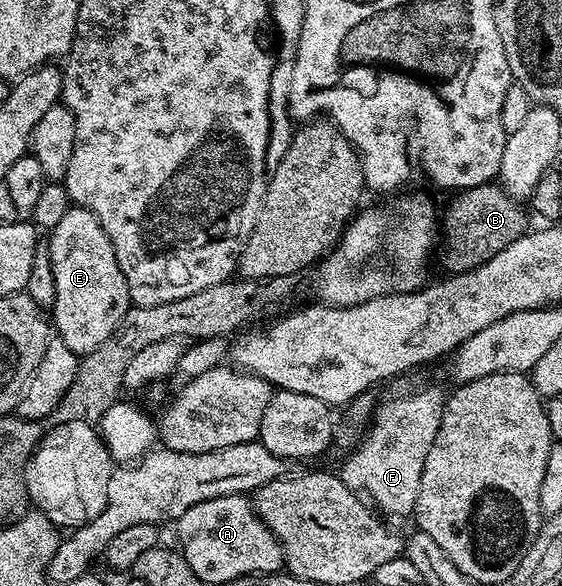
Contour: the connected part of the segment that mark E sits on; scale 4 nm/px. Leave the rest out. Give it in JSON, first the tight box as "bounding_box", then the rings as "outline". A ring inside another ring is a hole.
{"bounding_box":[46,207,131,355],"outline":[[[72,207],[65,211],[61,223],[50,229],[49,237],[51,241],[46,246],[53,263],[53,283],[57,283],[55,304],[49,310],[54,332],[69,351],[80,355],[92,353],[113,335],[117,323],[131,308],[129,283],[121,275],[109,235],[105,235],[97,215],[87,209]]]}

